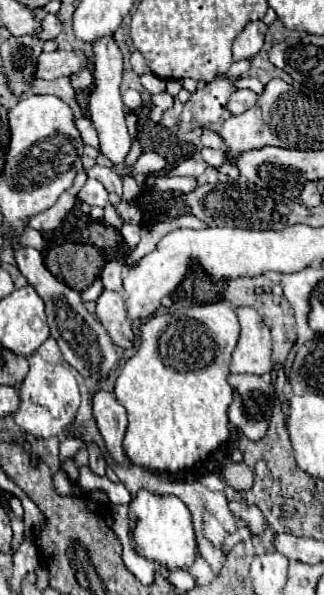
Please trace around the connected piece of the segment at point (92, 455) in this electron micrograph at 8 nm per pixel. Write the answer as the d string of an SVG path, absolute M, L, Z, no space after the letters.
M91 442L87 446L87 450L89 450L89 468L91 468L91 472L95 472L97 476L105 476L105 458L103 458L101 448L95 442Z

